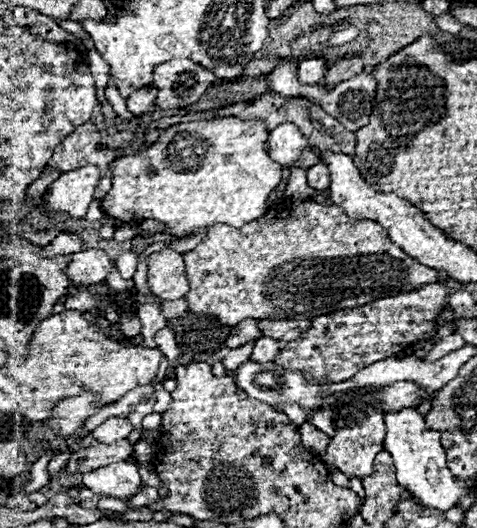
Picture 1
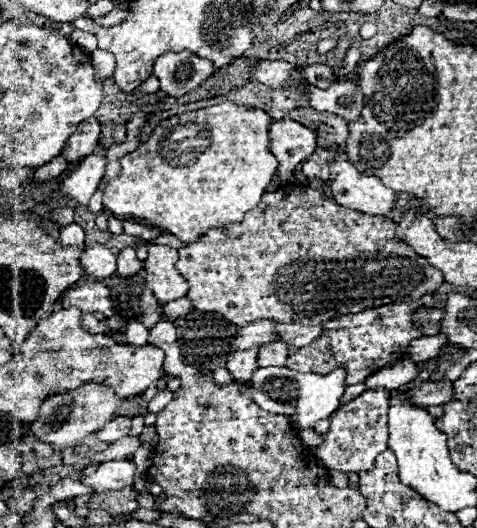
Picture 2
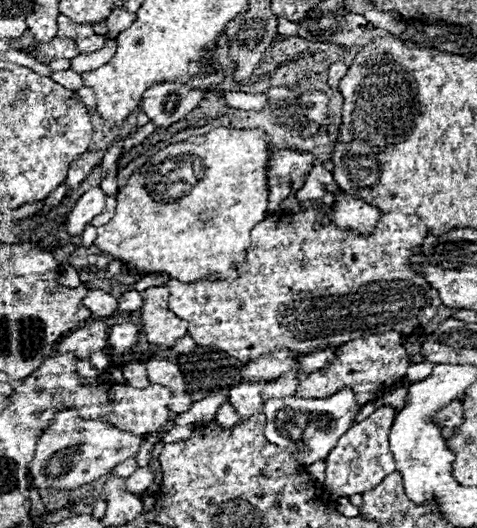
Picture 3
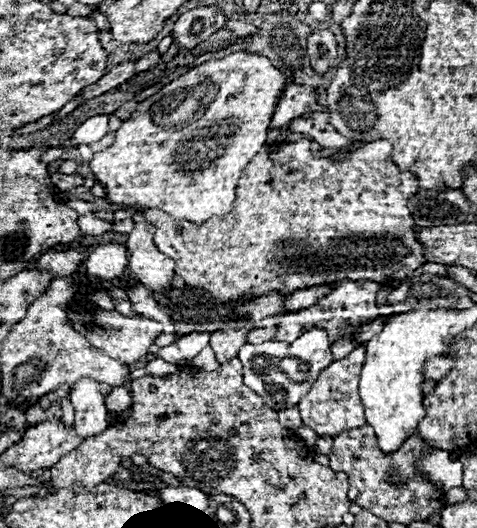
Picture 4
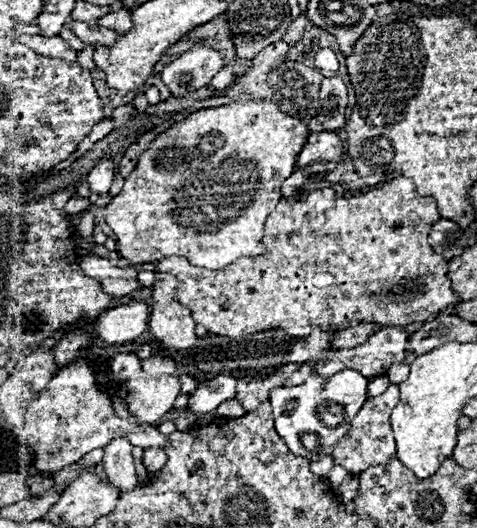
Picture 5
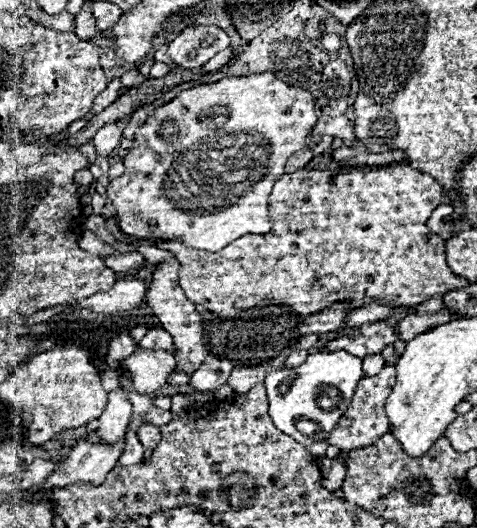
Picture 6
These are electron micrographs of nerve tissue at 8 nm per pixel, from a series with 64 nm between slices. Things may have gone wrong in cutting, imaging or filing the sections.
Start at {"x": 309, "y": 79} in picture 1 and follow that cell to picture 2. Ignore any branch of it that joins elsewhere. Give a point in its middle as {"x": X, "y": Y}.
{"x": 321, "y": 76}

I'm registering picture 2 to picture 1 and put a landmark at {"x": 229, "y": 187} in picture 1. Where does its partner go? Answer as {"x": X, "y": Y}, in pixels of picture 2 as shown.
{"x": 225, "y": 179}

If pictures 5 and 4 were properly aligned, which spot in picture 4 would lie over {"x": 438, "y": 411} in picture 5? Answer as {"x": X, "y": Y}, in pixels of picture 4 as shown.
{"x": 408, "y": 370}

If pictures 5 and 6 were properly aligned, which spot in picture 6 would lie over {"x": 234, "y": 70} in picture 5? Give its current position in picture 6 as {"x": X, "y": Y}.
{"x": 238, "y": 49}

